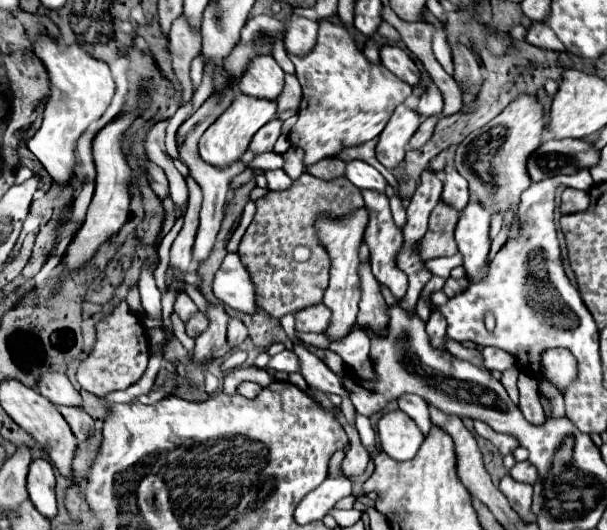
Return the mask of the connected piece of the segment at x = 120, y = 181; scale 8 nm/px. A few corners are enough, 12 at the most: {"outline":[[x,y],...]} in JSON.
{"outline":[[151,103],[135,107],[93,139],[95,195],[63,255],[69,275],[89,263],[131,217],[133,169],[123,139]]}

